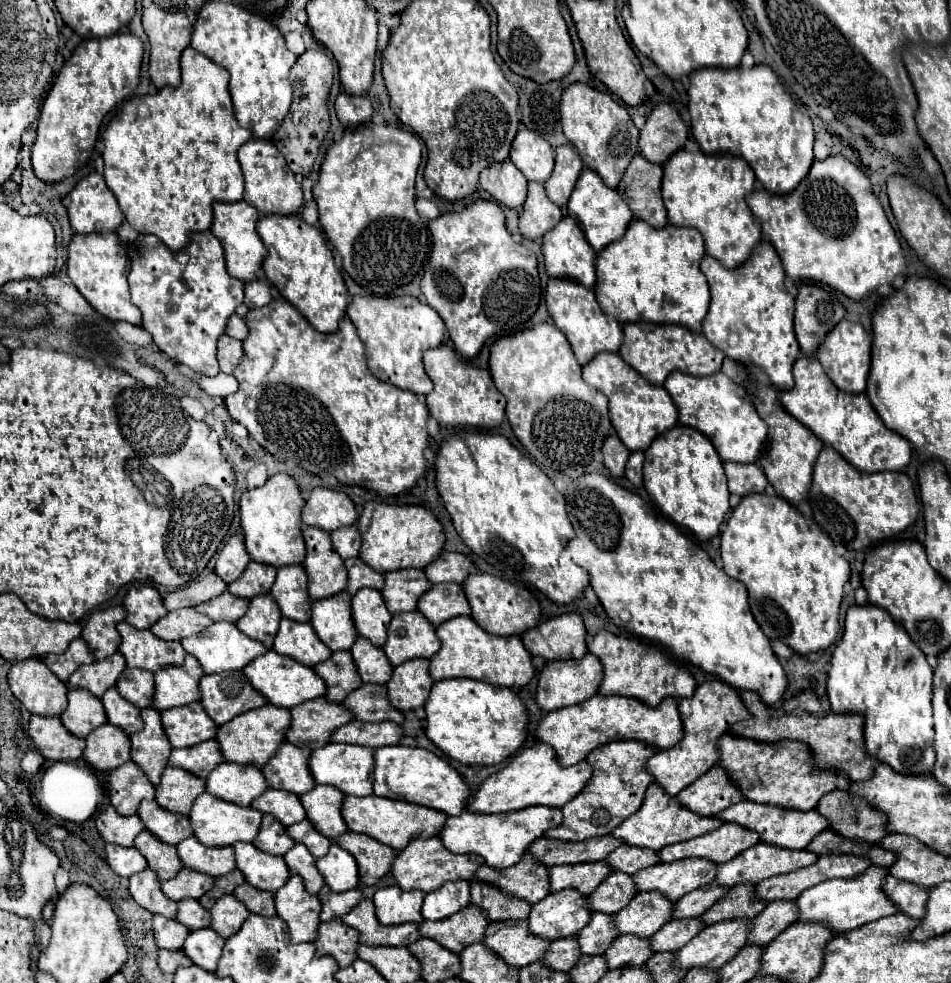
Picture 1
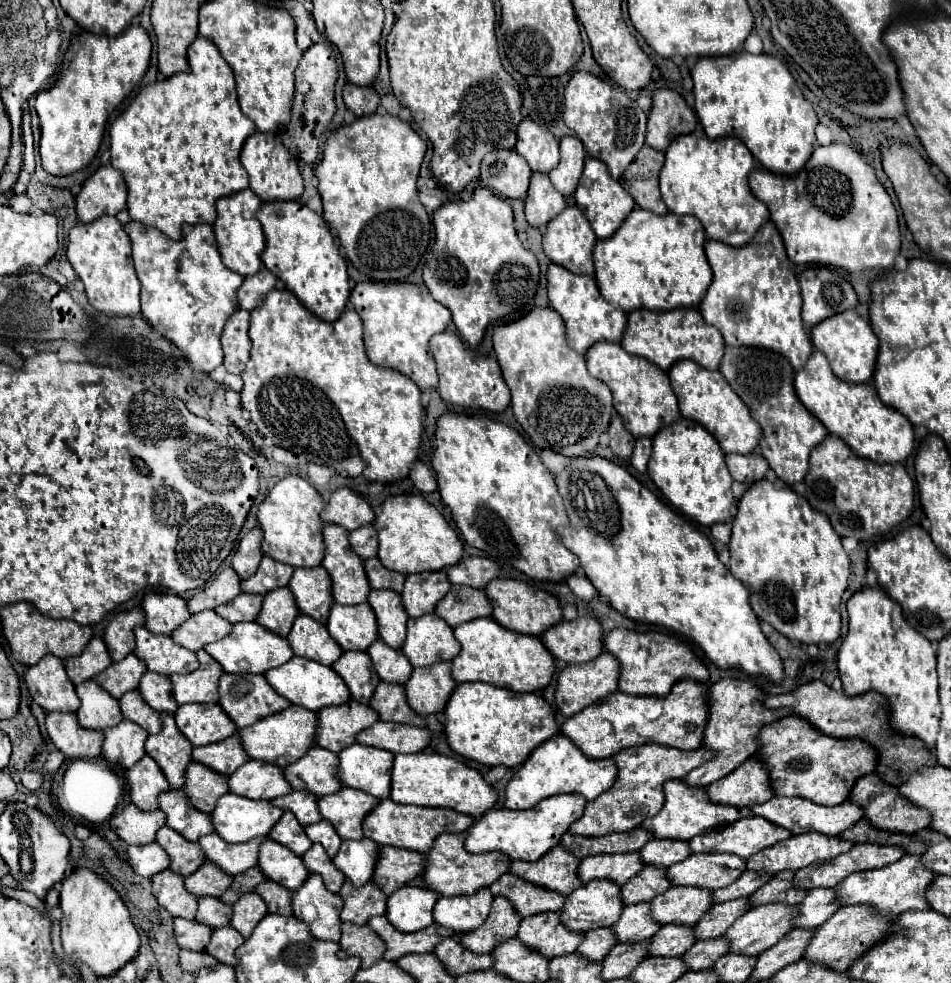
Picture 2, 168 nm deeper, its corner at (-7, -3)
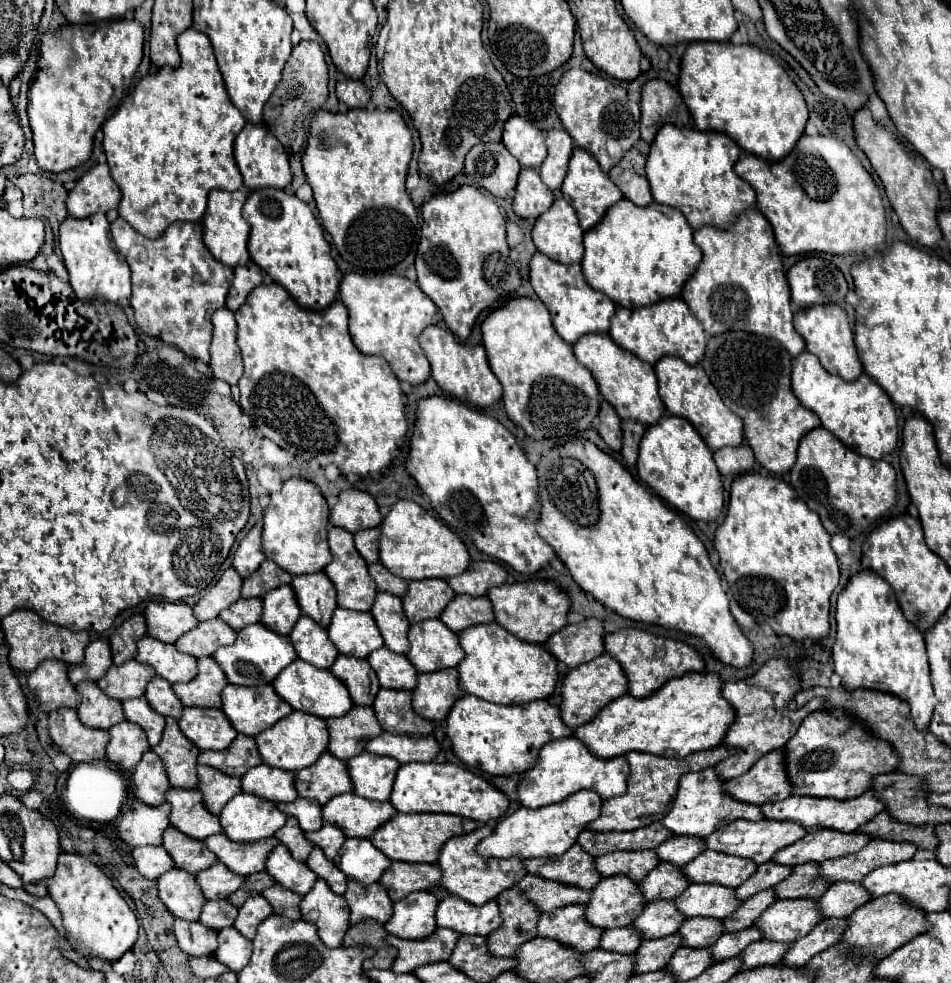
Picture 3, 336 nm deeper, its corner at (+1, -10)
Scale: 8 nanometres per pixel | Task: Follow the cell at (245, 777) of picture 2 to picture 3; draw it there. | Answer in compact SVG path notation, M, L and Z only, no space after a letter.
M261 763L249 769L241 777L241 787L243 787L243 793L251 793L275 803L297 799L295 773L285 769L275 769L267 763Z

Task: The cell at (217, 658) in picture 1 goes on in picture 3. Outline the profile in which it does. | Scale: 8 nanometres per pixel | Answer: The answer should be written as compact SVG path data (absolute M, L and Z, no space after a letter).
M253 623L239 631L237 641L233 645L219 647L213 657L225 671L229 683L251 687L251 685L273 683L275 677L297 659L297 653L295 653L295 647L293 647L289 635L279 635L271 629L267 629L263 623Z

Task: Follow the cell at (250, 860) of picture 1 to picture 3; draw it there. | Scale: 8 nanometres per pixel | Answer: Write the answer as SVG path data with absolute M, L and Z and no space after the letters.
M283 845L271 851L267 859L267 873L273 875L279 885L299 895L307 895L317 881L317 875L303 861L295 861L291 853L287 851L287 847Z

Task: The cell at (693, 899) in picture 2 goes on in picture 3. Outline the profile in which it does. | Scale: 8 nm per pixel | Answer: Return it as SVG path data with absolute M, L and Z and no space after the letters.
M717 883L709 885L689 885L677 899L675 905L687 917L717 917L725 919L731 915L743 901L737 899L735 889L719 887Z

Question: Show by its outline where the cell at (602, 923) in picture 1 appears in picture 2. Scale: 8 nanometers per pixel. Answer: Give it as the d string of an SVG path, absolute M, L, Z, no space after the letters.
M647 902L637 906L625 906L619 920L611 926L615 940L621 944L635 944L649 940L659 926L647 916Z

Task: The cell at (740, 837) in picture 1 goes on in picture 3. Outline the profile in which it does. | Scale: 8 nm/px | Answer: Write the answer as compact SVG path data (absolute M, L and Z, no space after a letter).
M737 819L733 823L721 827L719 831L711 833L705 841L707 841L707 849L729 853L729 855L739 855L739 857L749 857L757 865L761 865L761 863L771 861L771 857L777 851L785 849L787 845L793 845L795 841L803 839L805 835L807 835L807 829L803 829L803 825L799 827L799 823L791 823L791 821L771 821L771 819L743 821L743 819Z

